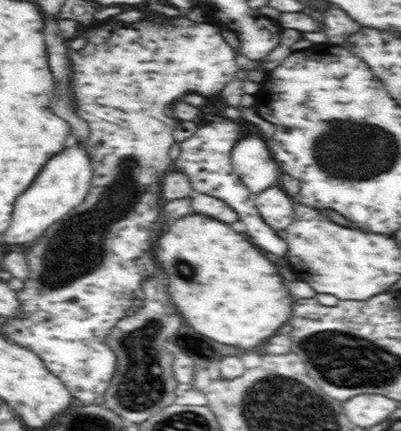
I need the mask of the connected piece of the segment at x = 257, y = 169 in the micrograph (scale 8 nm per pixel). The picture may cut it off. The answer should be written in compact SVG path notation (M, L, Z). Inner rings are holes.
M248 134L247 139L236 144L231 153L231 163L242 183L254 196L279 181L280 169L276 168L272 153L269 152L266 142L260 138L260 134Z

